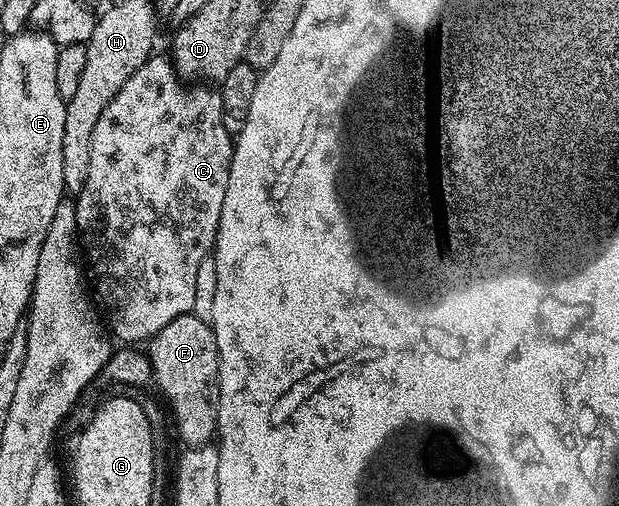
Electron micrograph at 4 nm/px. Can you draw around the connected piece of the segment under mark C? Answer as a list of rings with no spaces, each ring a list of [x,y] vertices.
[[[152,56],[145,64],[141,64],[141,68],[137,68],[137,72],[133,72],[133,76],[129,76],[129,80],[121,84],[121,92],[117,92],[117,96],[109,102],[109,108],[101,112],[101,120],[97,120],[97,128],[93,128],[93,148],[89,152],[89,177],[85,179],[85,188],[81,188],[81,192],[74,199],[81,250],[89,270],[91,265],[91,270],[95,273],[95,286],[99,289],[100,298],[98,301],[101,306],[103,301],[102,309],[105,311],[110,333],[116,339],[119,337],[118,341],[123,344],[146,343],[157,332],[161,332],[161,328],[165,328],[169,320],[177,320],[177,316],[192,313],[197,272],[200,271],[201,262],[208,258],[215,248],[215,237],[221,220],[221,204],[225,204],[225,188],[229,188],[233,136],[225,128],[218,89],[210,90],[207,87],[210,85],[207,84],[191,85],[195,84],[184,81],[170,57]]]

